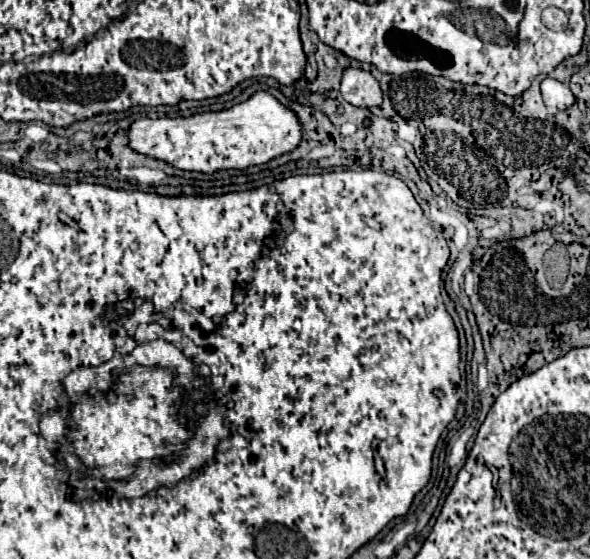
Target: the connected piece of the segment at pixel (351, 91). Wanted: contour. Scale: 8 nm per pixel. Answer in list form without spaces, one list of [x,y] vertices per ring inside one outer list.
[[[348,68],[342,76],[342,96],[358,108],[374,108],[382,104],[382,90],[378,80],[360,68]]]

